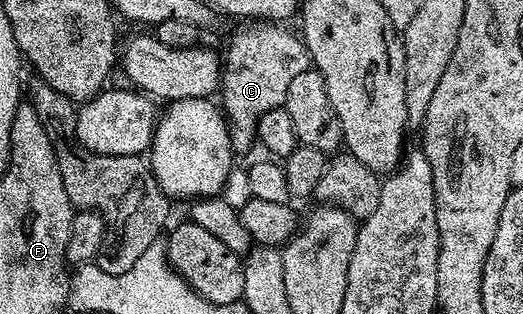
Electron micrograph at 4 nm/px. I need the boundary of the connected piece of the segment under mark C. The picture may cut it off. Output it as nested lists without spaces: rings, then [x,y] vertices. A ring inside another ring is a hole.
[[[250,22],[230,40],[230,49],[224,52],[224,71],[220,81],[221,107],[230,125],[230,140],[235,146],[254,144],[258,134],[258,119],[268,110],[276,110],[285,105],[288,98],[288,86],[295,80],[296,74],[311,71],[310,51],[297,31],[289,32],[282,22]]]

